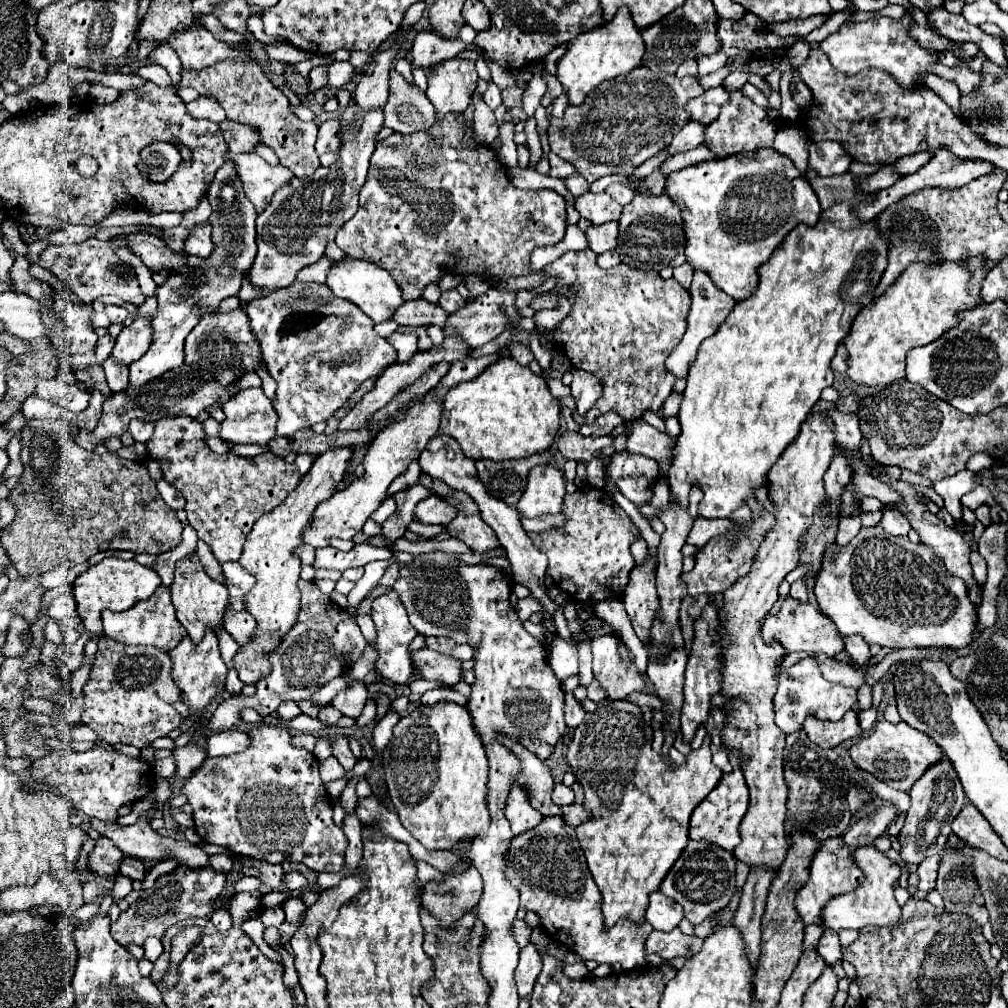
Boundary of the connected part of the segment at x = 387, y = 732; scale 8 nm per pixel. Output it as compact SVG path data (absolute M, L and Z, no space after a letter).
M390 711L390 713L386 713L386 715L376 723L376 727L374 727L374 739L372 739L376 751L382 751L382 749L388 745L388 741L392 739L392 727L396 725L398 719L400 719L400 715L394 713L394 711Z

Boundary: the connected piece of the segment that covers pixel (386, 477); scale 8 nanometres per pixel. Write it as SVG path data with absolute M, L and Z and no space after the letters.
M426 395L422 403L416 403L412 409L406 411L402 421L388 425L384 431L380 431L378 437L370 443L370 449L364 457L364 467L366 467L364 477L348 483L344 489L338 489L328 501L316 507L312 515L312 523L304 527L304 543L318 549L318 547L328 547L330 539L334 537L352 539L368 521L370 513L376 511L378 505L386 499L386 491L390 483L398 475L402 475L416 457L420 457L420 451L424 451L428 439L432 439L432 435L438 433L442 409L444 409L444 401L440 397Z

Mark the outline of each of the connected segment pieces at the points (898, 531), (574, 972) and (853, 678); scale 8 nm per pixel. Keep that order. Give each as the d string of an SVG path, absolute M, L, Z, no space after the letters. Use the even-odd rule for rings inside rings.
M896 509L884 511L884 519L882 519L880 527L884 527L890 535L908 535L908 531L910 531L908 519L902 513L898 513Z
M577 962L572 965L565 963L564 974L567 977L570 977L570 979L582 979L588 977L590 975L590 971L581 962Z
M814 653L814 659L822 671L822 675L828 679L828 681L836 681L836 683L844 683L844 685L850 685L854 689L858 689L862 683L864 683L864 671L854 671L850 665L844 665L844 663L838 663L836 659L824 655L824 653Z

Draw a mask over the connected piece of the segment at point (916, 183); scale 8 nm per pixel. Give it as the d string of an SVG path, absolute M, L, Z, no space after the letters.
M936 151L934 157L932 157L932 161L930 161L928 165L924 165L920 171L916 171L916 173L912 173L912 175L904 175L904 177L902 177L898 183L894 183L892 187L882 189L882 191L876 191L876 199L874 199L872 203L868 203L868 205L860 205L860 207L856 209L856 213L858 213L860 219L866 223L866 221L874 219L876 215L880 215L880 211L884 211L886 207L890 207L892 203L900 201L902 197L906 197L906 195L910 195L910 193L922 191L924 187L962 187L962 185L970 183L972 179L978 179L978 177L988 175L988 173L992 173L992 171L994 171L994 167L992 167L992 163L988 163L988 161L982 161L982 159L960 159L960 157L956 157L956 155L948 153L948 151Z

